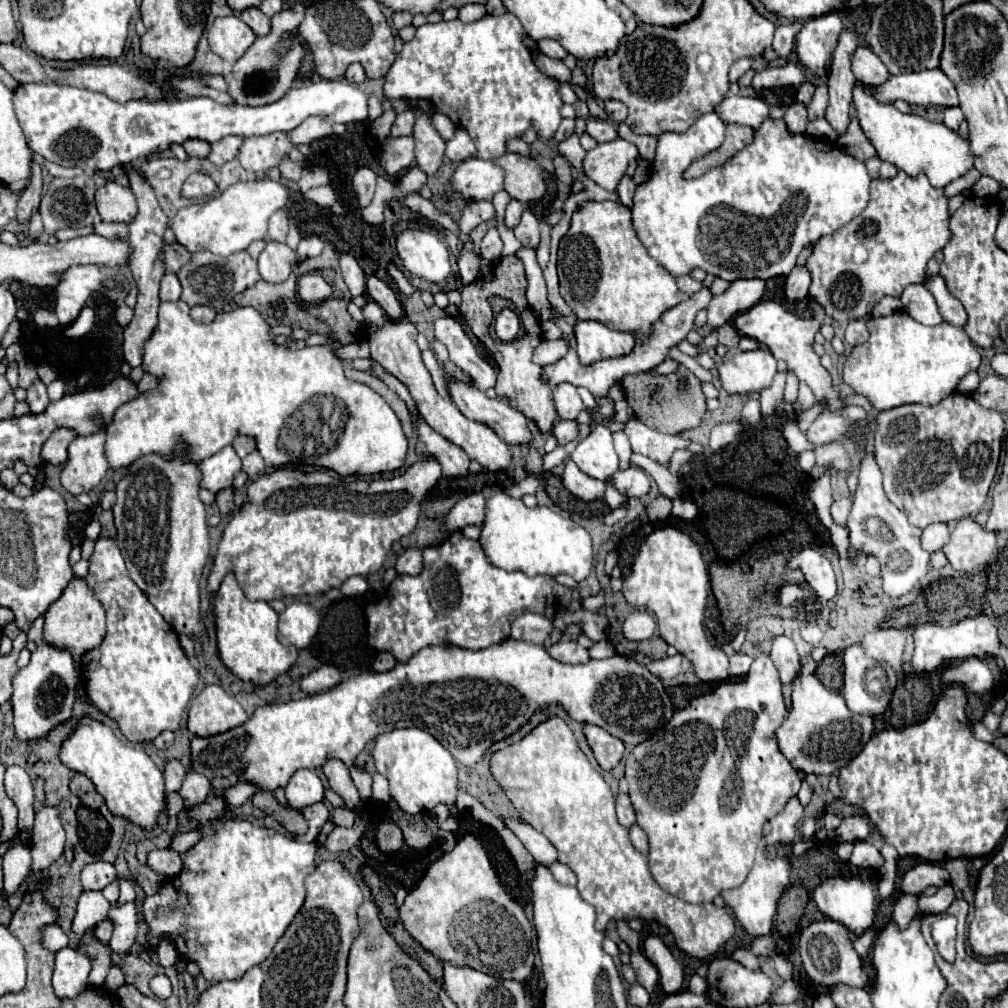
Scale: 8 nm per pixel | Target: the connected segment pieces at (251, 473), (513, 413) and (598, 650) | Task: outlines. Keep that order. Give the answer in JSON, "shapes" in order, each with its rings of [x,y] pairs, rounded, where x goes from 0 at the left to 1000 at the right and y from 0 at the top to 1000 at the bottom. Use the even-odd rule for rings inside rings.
{"shapes":[[[[251,446],[247,452],[241,454],[241,468],[245,468],[245,472],[249,476],[263,468],[263,458],[261,458],[261,454],[259,454],[259,450],[255,446]]],[[[443,373],[443,387],[449,395],[449,399],[453,401],[453,405],[467,417],[473,417],[473,419],[479,419],[483,423],[487,423],[503,440],[527,440],[529,437],[529,421],[527,417],[513,405],[509,405],[501,395],[483,395],[481,389],[473,387],[471,383],[467,381],[461,381],[461,379],[455,379],[451,377],[449,373]]],[[[594,635],[588,643],[584,643],[584,649],[586,653],[606,653],[610,649],[610,643],[604,639],[604,635]]]]}

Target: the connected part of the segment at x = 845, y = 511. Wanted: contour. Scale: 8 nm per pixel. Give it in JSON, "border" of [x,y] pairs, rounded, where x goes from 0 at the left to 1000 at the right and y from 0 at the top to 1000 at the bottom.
{"border":[[[842,494],[828,496],[826,502],[824,502],[824,514],[826,514],[828,520],[832,520],[832,522],[838,522],[838,520],[840,520],[842,508],[844,508],[844,496],[842,496]]]}

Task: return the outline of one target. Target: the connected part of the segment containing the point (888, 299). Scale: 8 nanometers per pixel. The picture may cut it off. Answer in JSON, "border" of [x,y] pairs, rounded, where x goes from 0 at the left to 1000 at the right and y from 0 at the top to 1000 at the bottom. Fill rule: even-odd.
{"border":[[[878,294],[868,306],[866,306],[866,313],[880,313],[886,312],[894,306],[894,298],[888,294]]]}

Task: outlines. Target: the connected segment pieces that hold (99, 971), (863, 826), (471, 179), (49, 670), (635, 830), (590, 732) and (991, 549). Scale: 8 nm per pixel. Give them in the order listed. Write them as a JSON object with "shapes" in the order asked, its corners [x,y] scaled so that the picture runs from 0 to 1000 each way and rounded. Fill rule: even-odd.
{"shapes":[[[[88,921],[84,927],[82,927],[82,931],[80,931],[80,935],[78,935],[78,938],[76,938],[76,944],[80,944],[80,946],[84,946],[88,952],[90,952],[90,966],[88,966],[88,976],[90,978],[94,978],[94,980],[98,980],[98,978],[102,978],[102,974],[104,974],[104,968],[106,968],[106,964],[108,964],[108,958],[110,958],[110,948],[112,948],[112,942],[110,942],[110,938],[108,937],[100,937],[94,929],[92,929],[92,921]]],[[[842,810],[834,813],[834,819],[828,823],[830,831],[836,835],[850,835],[850,833],[858,833],[864,825],[864,819],[860,817],[858,812],[854,810]]],[[[465,157],[447,173],[447,185],[459,198],[487,198],[499,187],[501,171],[487,159]]],[[[43,639],[33,649],[25,663],[13,671],[13,720],[19,736],[31,736],[45,732],[53,722],[64,718],[72,710],[72,698],[76,692],[78,667],[66,645]]],[[[628,817],[628,819],[624,821],[624,831],[626,831],[626,837],[628,837],[636,847],[642,847],[642,843],[644,843],[644,839],[642,839],[642,829],[640,829],[640,825],[638,825],[632,817]]],[[[580,718],[580,730],[582,730],[582,736],[584,736],[594,760],[600,764],[608,764],[618,750],[618,744],[620,744],[618,736],[588,718]]],[[[953,514],[947,518],[943,536],[936,548],[947,565],[961,567],[967,562],[981,560],[989,552],[989,536],[985,528],[979,528],[965,514]]]]}

